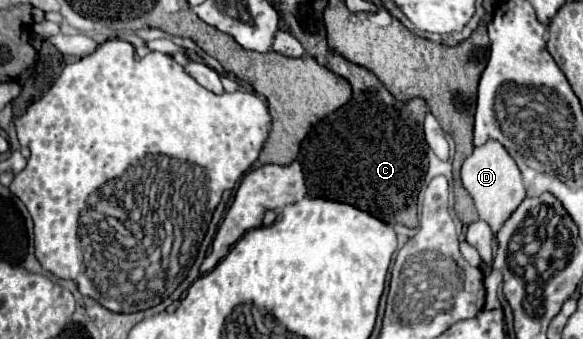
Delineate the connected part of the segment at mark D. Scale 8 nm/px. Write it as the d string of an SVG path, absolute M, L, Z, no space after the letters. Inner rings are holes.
M491 140L485 146L473 150L473 154L463 162L461 180L463 180L463 186L467 188L467 192L471 194L473 202L475 202L479 218L485 220L495 234L499 232L499 228L505 224L505 220L515 212L515 208L525 198L521 172L517 168L515 160L495 140Z

